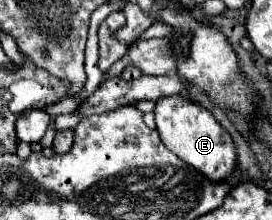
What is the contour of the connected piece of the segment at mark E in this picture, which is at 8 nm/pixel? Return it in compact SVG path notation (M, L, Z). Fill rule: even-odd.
M172 95L168 99L158 99L154 107L156 129L162 143L176 153L182 161L204 173L212 181L226 179L236 165L236 147L228 131L214 119L214 115L200 103L194 103L182 95Z

